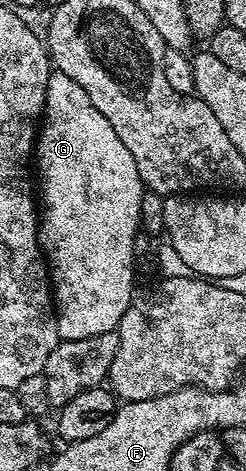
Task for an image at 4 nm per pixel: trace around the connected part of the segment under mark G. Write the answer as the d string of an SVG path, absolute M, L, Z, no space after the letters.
M56 69L47 80L45 112L35 143L35 174L39 179L37 240L51 271L58 339L83 340L87 336L99 336L99 332L116 330L133 299L133 241L141 225L139 204L147 191L141 185L135 159L127 152L123 140L119 140L115 128L91 104L91 96L71 76Z

